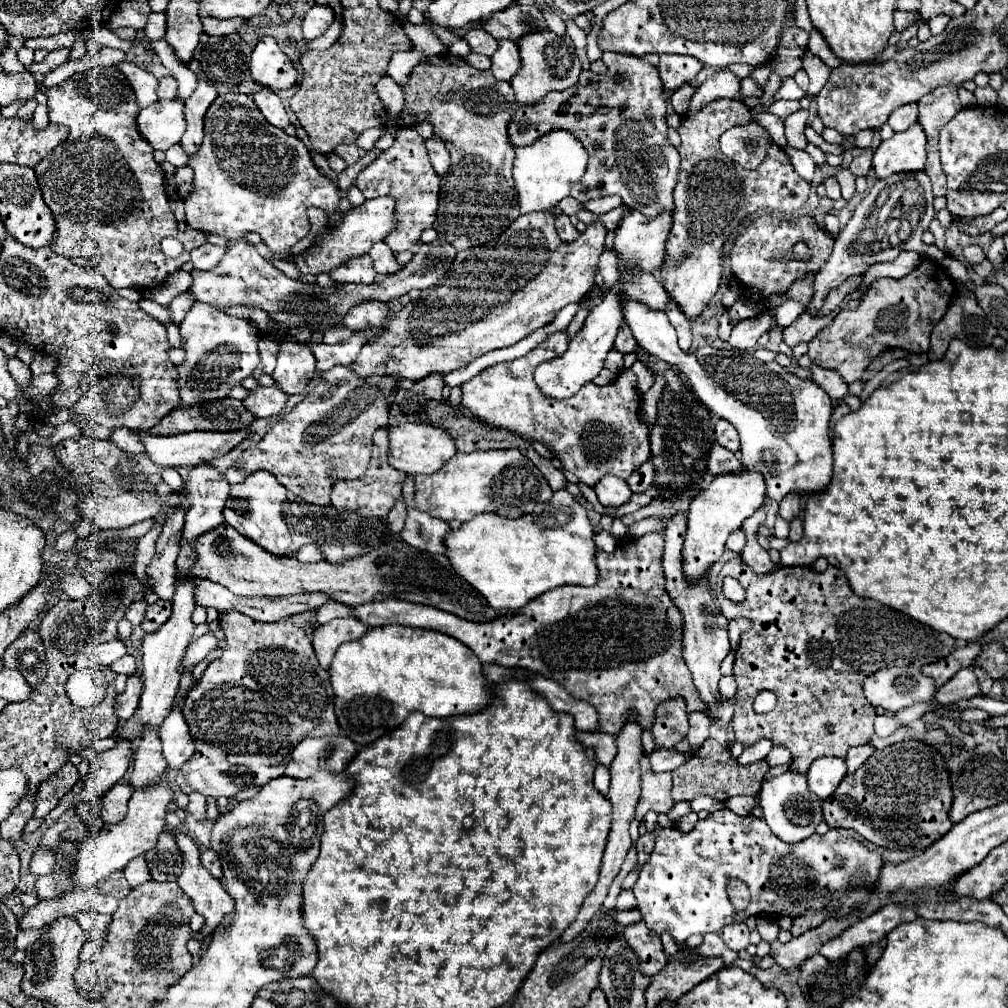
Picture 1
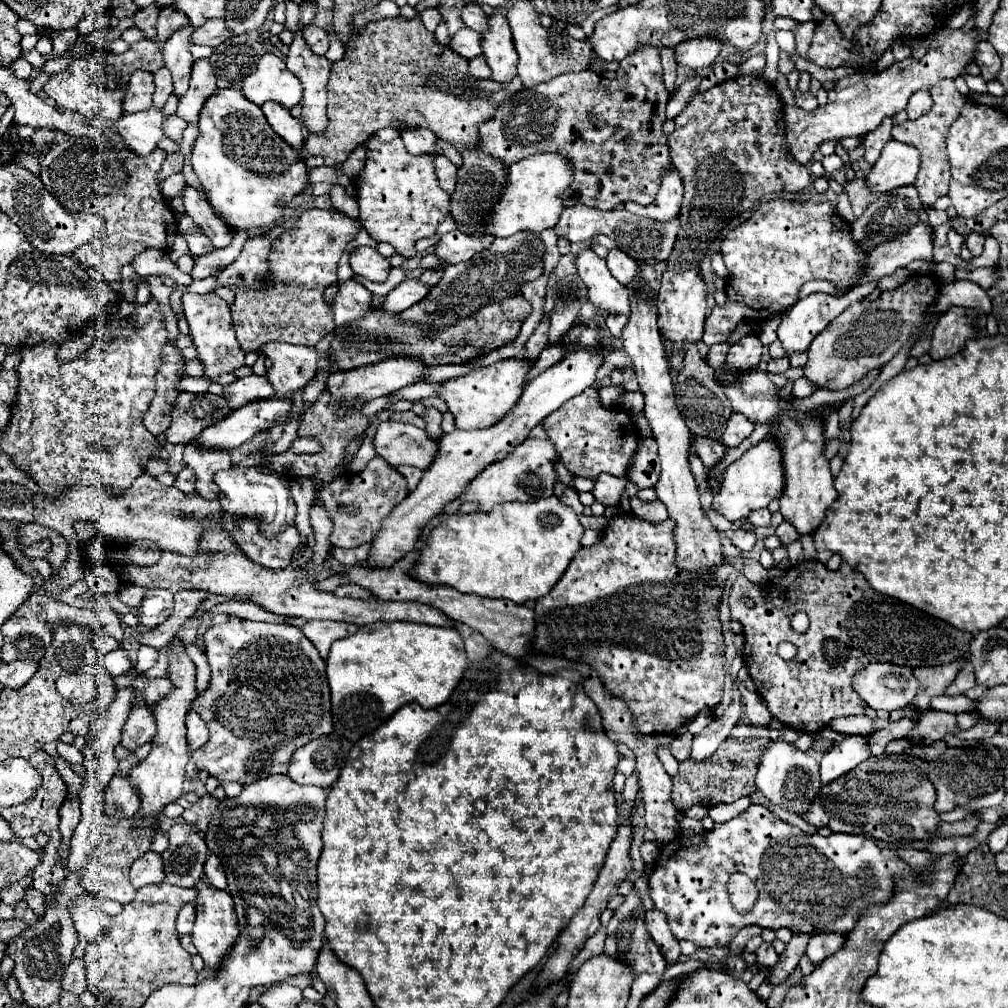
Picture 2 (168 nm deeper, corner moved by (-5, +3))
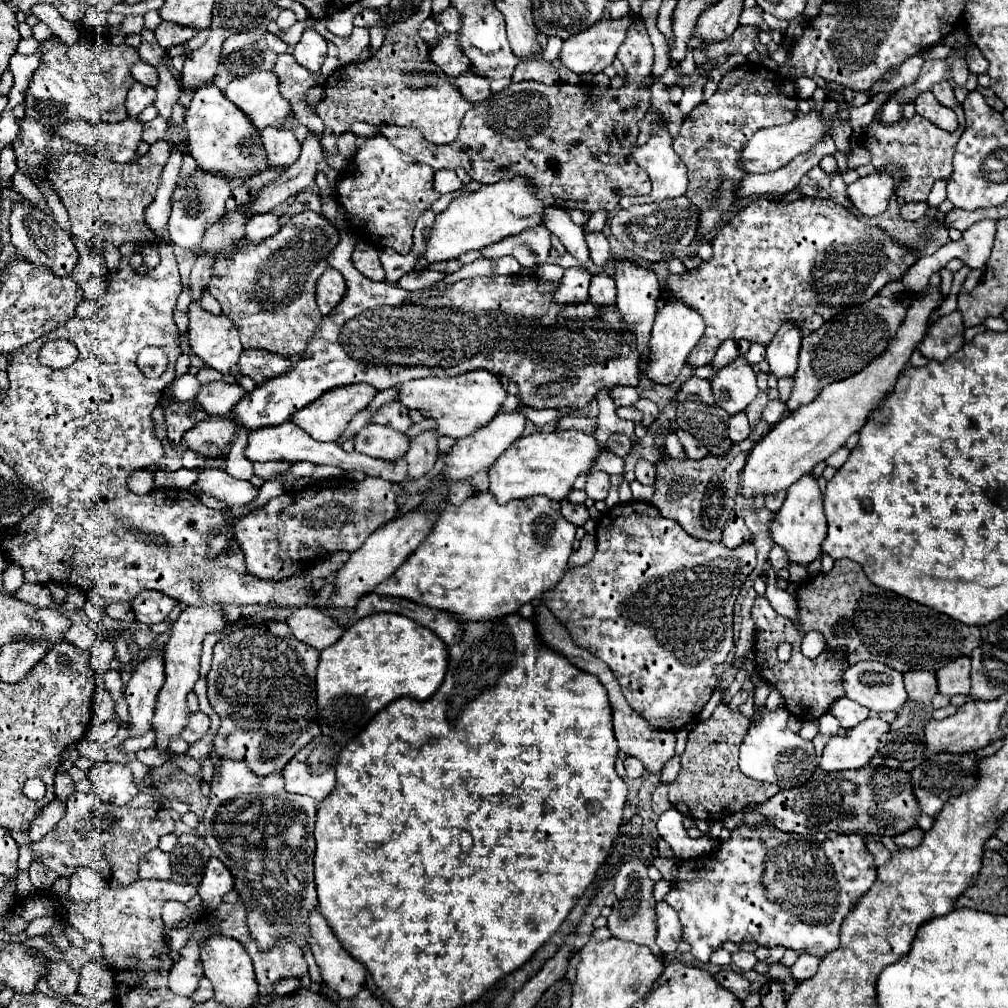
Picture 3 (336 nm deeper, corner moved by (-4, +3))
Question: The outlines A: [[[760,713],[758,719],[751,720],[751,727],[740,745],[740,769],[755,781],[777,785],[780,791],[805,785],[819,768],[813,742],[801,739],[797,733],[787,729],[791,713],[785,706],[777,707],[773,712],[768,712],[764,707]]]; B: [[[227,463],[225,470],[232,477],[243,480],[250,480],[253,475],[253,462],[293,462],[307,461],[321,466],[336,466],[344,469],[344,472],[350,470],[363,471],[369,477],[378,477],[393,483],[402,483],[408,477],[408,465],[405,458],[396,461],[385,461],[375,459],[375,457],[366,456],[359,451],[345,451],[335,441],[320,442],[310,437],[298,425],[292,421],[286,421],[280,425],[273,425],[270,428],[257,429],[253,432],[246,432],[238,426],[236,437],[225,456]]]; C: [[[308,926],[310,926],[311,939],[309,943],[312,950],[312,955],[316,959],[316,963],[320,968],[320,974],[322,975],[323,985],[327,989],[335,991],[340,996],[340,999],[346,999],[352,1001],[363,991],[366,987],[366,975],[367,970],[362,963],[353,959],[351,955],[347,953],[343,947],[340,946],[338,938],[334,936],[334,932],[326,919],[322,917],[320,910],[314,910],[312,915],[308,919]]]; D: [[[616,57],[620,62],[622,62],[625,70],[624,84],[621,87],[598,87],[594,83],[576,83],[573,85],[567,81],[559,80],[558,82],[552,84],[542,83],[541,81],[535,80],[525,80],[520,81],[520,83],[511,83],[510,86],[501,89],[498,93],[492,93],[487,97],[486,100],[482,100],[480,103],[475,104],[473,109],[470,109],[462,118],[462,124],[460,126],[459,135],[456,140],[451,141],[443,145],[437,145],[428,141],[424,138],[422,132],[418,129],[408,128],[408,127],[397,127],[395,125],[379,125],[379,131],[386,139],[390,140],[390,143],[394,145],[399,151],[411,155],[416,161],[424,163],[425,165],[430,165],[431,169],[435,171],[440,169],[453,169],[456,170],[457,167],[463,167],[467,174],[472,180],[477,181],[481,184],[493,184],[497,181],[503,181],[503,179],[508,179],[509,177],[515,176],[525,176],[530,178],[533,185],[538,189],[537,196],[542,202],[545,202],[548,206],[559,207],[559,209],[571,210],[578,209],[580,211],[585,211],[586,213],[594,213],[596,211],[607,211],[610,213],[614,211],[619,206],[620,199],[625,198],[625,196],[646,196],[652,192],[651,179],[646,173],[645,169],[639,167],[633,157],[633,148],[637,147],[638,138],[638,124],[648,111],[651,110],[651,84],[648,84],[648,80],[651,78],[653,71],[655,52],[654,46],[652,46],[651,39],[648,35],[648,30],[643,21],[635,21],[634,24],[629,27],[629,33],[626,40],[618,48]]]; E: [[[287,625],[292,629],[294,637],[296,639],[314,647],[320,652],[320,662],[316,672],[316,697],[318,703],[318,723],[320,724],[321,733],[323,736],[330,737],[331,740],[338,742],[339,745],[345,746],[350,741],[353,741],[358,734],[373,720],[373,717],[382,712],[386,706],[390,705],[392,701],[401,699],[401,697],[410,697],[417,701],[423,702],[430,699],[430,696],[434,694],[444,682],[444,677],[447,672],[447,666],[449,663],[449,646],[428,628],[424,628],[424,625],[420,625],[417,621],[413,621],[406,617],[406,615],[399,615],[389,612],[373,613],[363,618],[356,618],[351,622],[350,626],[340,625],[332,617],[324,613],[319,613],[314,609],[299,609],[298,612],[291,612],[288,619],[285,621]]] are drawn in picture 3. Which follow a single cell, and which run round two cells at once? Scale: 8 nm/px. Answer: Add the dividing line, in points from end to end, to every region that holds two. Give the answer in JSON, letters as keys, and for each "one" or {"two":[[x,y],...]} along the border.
{"A":"one","B":{"two":[[249,432],[244,453],[252,462]]},"C":"one","D":"one","E":{"two":[[347,626],[337,641],[320,652]]}}

